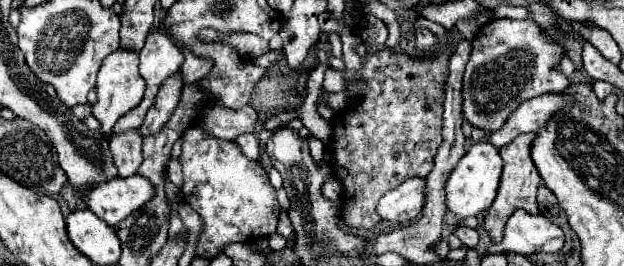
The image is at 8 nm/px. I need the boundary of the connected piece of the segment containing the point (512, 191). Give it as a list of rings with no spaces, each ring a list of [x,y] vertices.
[[[521,134],[517,136],[513,142],[509,142],[507,146],[501,146],[499,152],[501,152],[501,158],[503,158],[503,174],[501,174],[501,184],[499,184],[499,190],[497,190],[497,198],[495,202],[491,204],[491,208],[487,210],[485,214],[485,230],[489,232],[489,236],[499,242],[503,238],[503,226],[507,222],[507,218],[517,210],[517,208],[523,208],[531,214],[537,214],[537,200],[535,200],[535,194],[537,194],[537,188],[541,184],[541,176],[531,160],[531,146],[533,146],[533,140],[535,140],[535,134]]]

